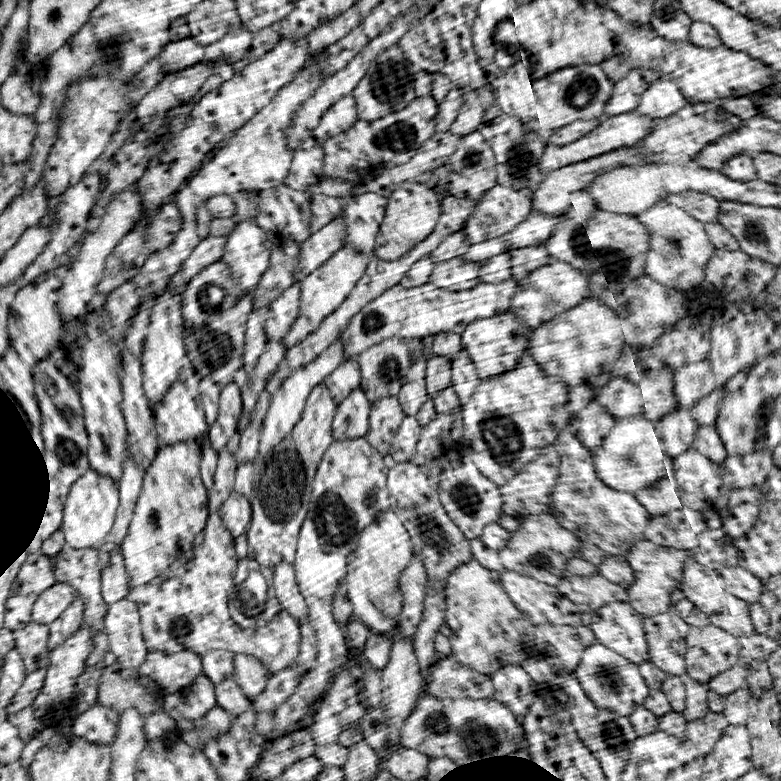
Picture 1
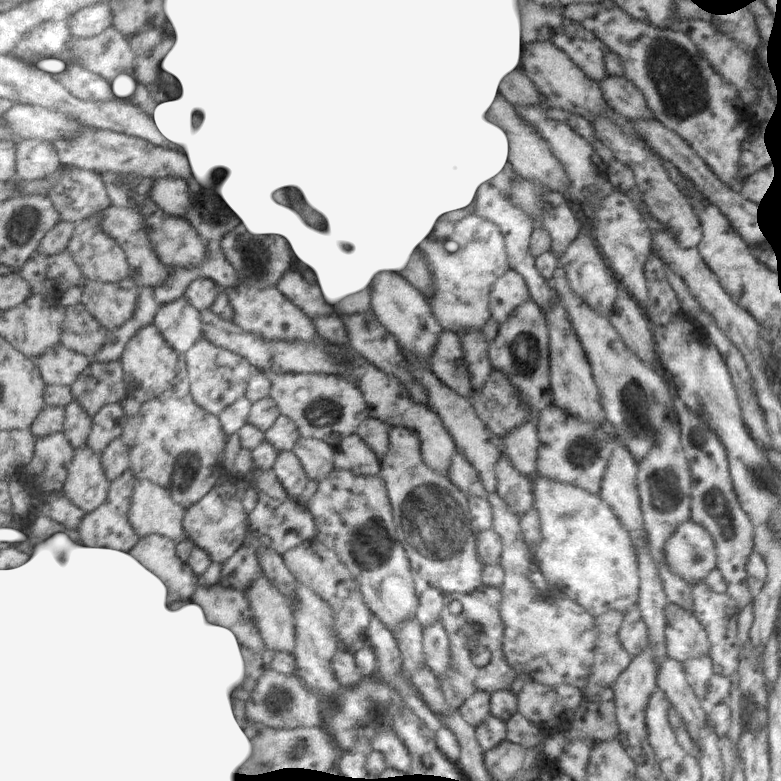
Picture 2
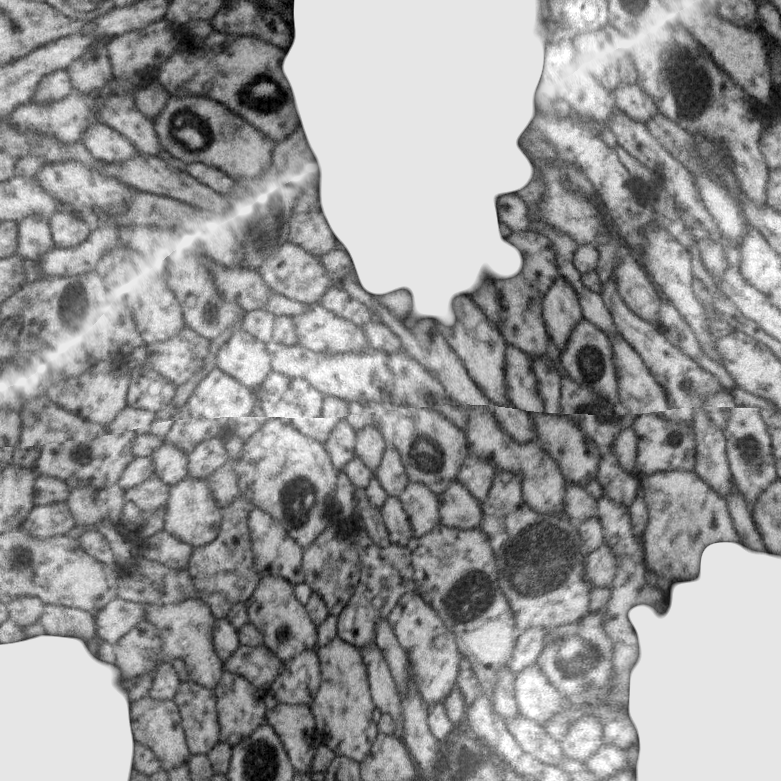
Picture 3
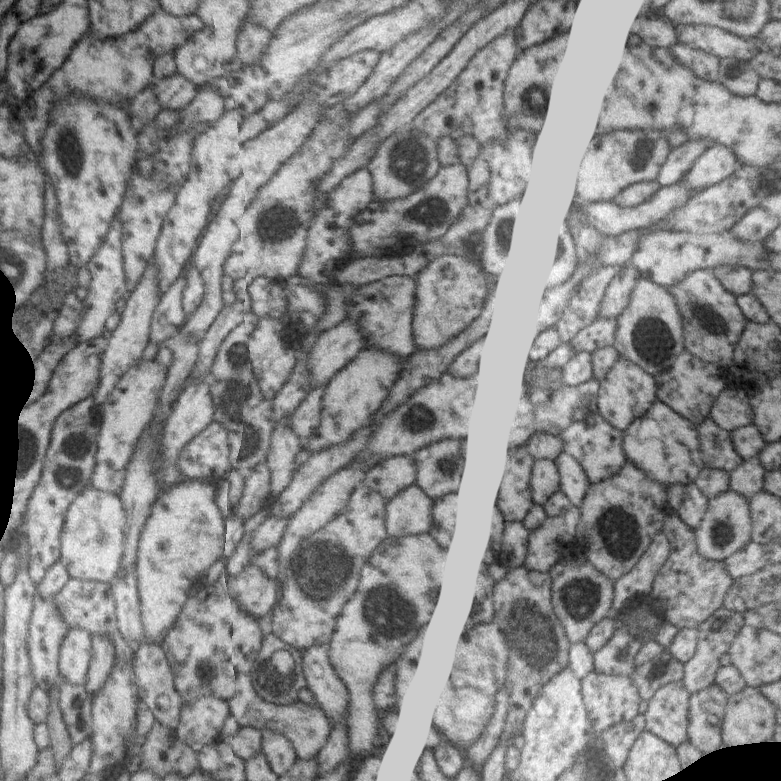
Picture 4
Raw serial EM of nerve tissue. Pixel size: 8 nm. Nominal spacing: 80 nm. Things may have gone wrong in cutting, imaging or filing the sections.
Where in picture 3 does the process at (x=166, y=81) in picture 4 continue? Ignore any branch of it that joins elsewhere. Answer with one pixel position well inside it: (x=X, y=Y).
(x=631, y=100)

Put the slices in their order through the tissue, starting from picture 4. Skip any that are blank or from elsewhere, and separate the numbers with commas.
4, 1, 3, 2

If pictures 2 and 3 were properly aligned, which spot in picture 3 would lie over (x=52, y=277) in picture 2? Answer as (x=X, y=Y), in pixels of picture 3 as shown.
(x=114, y=343)

